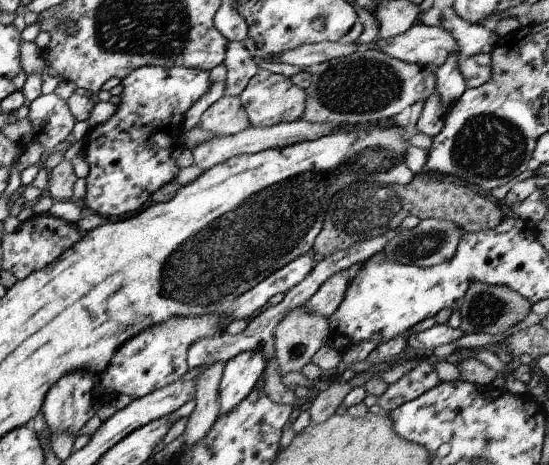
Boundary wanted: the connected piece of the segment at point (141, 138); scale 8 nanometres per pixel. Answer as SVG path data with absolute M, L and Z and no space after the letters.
M142 66L133 69L121 79L122 93L115 113L102 123L89 129L85 137L85 160L89 172L86 179L86 194L81 204L86 213L91 212L108 219L140 212L151 203L151 197L163 185L174 181L181 170L172 158L174 150L181 146L184 115L186 111L210 89L210 71L188 66Z

